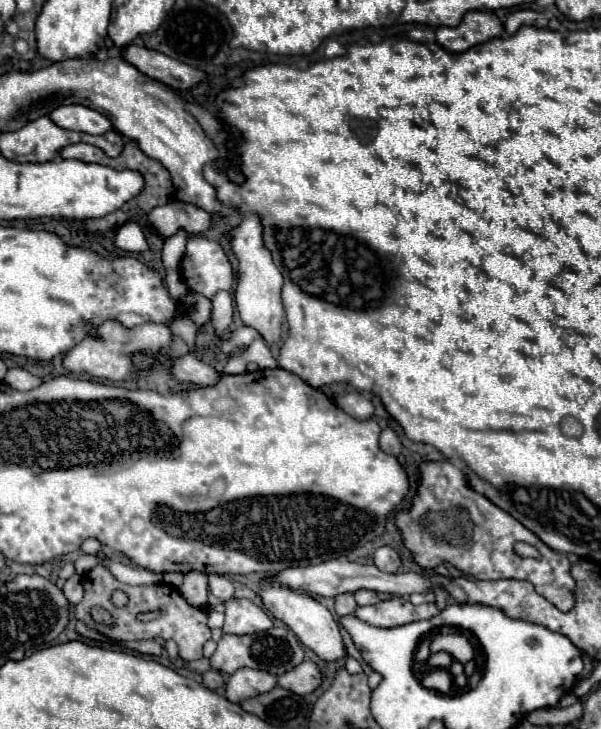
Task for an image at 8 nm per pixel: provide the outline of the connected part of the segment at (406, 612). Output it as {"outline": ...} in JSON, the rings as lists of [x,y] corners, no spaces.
{"outline":[[[397,596],[389,600],[381,600],[379,604],[373,604],[373,606],[359,606],[355,610],[357,618],[379,628],[393,628],[393,626],[415,622],[415,620],[427,620],[437,614],[439,610],[435,604],[415,606],[409,600],[403,600]]]}

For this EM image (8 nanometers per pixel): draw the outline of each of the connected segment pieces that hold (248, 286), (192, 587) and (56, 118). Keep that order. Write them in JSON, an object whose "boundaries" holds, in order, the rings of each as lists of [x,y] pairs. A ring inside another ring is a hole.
{"boundaries":[[[[245,216],[239,226],[227,230],[227,238],[233,254],[239,260],[239,280],[235,288],[235,304],[245,326],[255,328],[267,344],[275,344],[281,338],[281,324],[285,310],[281,304],[283,276],[271,260],[269,250],[263,246],[259,216]]],[[[187,572],[179,592],[191,606],[207,606],[207,574]]],[[[69,104],[69,106],[59,106],[55,112],[51,112],[49,116],[57,126],[65,128],[65,130],[73,130],[73,132],[87,132],[87,134],[103,134],[107,130],[111,130],[111,122],[81,104]]]]}

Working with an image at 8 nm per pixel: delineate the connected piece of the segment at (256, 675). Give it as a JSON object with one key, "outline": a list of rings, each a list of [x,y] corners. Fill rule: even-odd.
{"outline":[[[241,668],[237,670],[229,682],[227,682],[227,700],[241,704],[247,698],[253,698],[257,694],[265,694],[271,688],[277,686],[277,678],[269,672],[263,670],[251,670],[251,668]]]}

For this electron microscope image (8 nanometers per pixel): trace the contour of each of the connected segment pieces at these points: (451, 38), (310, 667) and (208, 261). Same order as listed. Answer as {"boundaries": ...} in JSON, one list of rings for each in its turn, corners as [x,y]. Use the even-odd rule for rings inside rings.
{"boundaries":[[[[467,12],[457,28],[441,26],[437,30],[437,42],[447,52],[465,52],[475,44],[483,44],[491,38],[505,34],[501,20],[493,12]]],[[[303,662],[279,678],[281,688],[291,690],[299,696],[305,696],[305,694],[317,690],[319,684],[321,684],[321,672],[319,672],[317,664],[313,664],[313,662]]],[[[189,236],[187,250],[179,264],[181,280],[193,292],[213,298],[219,290],[231,290],[233,286],[233,268],[223,252],[223,248],[205,236]],[[183,262],[191,262],[191,274],[183,272]]]]}

